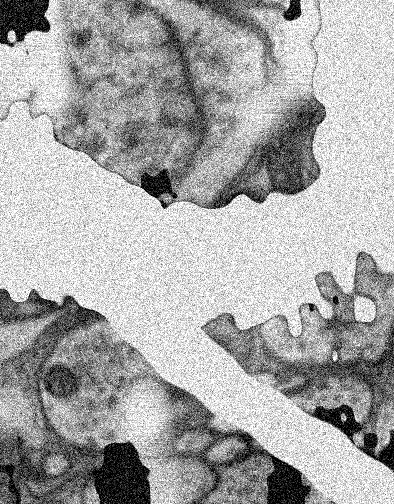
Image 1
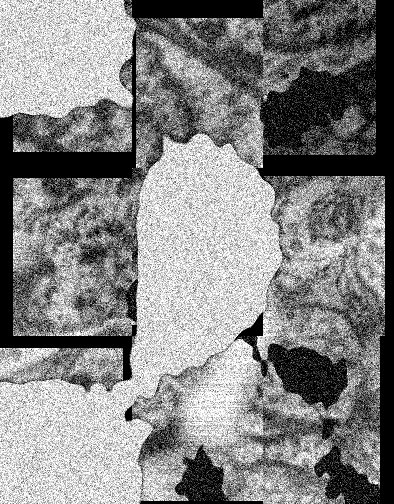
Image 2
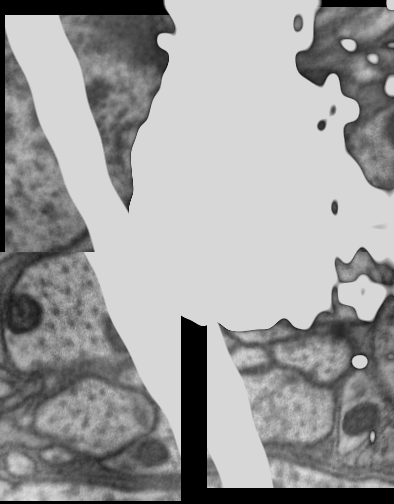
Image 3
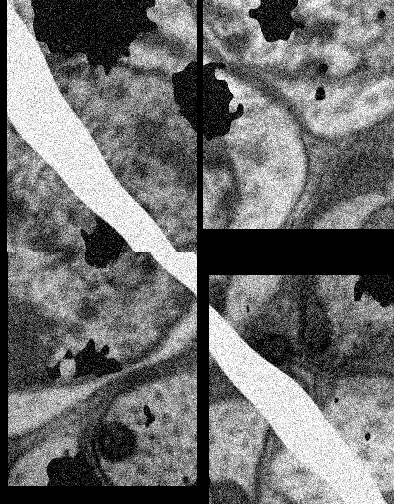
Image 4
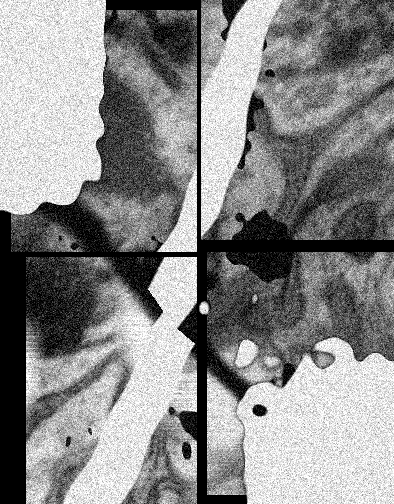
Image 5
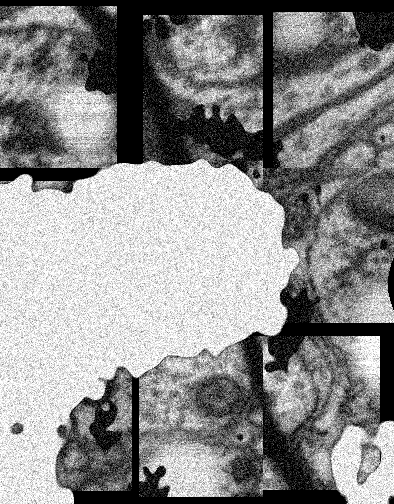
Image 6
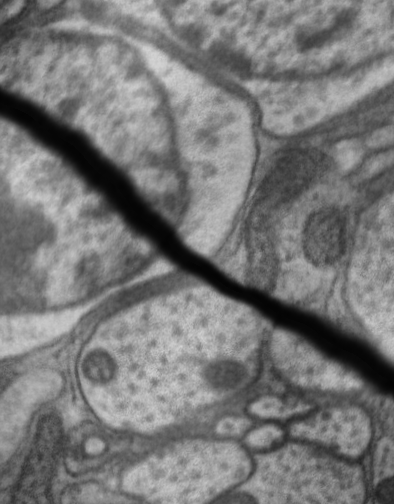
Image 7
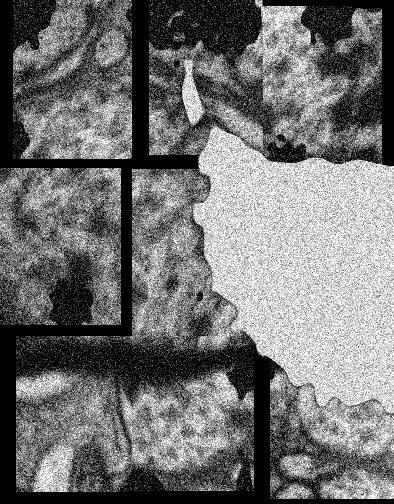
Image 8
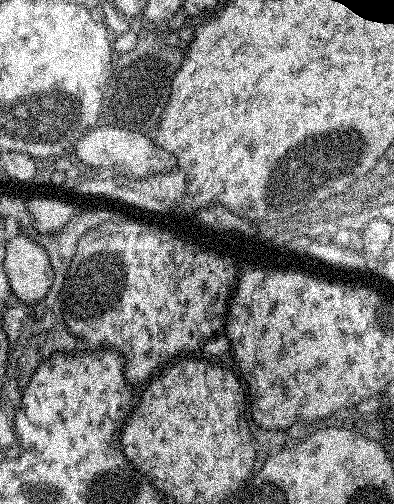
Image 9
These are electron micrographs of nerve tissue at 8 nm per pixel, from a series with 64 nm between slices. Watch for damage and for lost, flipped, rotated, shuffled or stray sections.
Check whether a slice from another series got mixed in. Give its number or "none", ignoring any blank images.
9

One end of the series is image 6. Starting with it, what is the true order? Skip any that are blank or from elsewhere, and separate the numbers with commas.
6, 5, 3, 4, 2, 7, 1, 8

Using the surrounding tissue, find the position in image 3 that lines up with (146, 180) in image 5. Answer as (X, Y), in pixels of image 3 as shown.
(150, 57)

